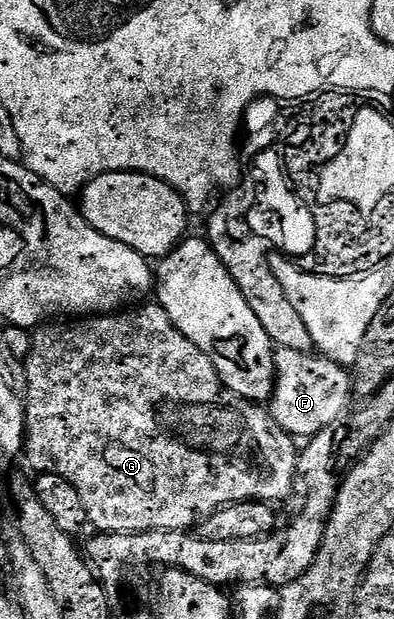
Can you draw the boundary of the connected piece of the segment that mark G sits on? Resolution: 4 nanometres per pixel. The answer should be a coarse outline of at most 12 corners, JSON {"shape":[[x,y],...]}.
{"shape":[[162,307],[54,321],[34,473],[89,526],[291,498],[299,448]]}

